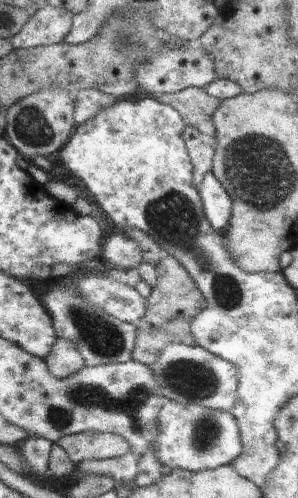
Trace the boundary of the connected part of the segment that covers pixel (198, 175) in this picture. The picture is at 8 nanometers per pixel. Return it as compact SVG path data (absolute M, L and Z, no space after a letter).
M186 124L183 139L193 166L193 183L198 185L213 167L215 137L205 135L196 127Z

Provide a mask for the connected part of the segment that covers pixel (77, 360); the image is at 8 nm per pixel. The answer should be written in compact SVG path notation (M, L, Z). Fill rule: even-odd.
M57 337L45 361L52 376L57 379L76 374L85 367L84 359L78 352L77 346L62 337Z

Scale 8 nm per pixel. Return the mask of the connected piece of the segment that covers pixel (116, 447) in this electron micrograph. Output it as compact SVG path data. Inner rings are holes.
M86 431L62 437L57 442L77 466L86 459L111 459L131 452L131 446L118 433Z

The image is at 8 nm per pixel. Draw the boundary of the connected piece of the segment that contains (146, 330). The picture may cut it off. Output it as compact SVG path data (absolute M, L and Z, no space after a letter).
M168 255L155 266L157 283L145 298L146 314L137 326L137 337L131 358L145 365L153 365L162 350L173 344L194 344L191 334L192 319L206 308L207 300L188 271L174 255Z

